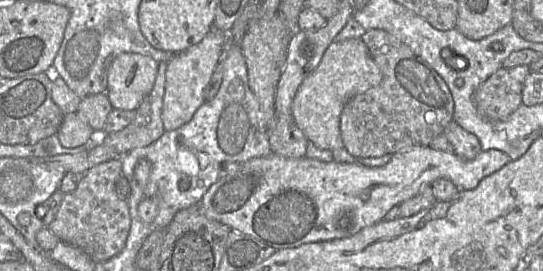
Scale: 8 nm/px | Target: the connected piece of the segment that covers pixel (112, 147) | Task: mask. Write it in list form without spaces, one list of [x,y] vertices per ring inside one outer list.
[[[167,62],[158,63],[158,70],[153,88],[149,95],[135,110],[135,118],[127,127],[117,132],[105,134],[101,143],[89,147],[76,154],[60,154],[52,157],[27,159],[30,159],[35,164],[49,165],[54,168],[60,168],[64,170],[65,173],[85,173],[88,169],[99,163],[108,161],[113,158],[121,158],[125,153],[135,148],[144,147],[155,142],[165,132],[161,115],[167,64]]]

